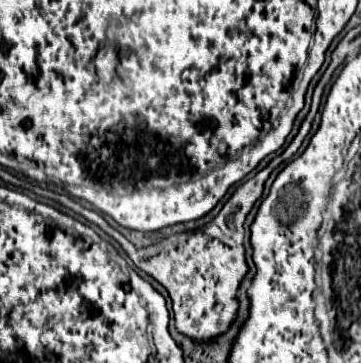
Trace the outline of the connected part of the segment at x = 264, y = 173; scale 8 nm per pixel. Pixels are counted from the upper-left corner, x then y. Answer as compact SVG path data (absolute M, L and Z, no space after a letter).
M337 46L333 52L332 61L324 72L323 76L316 85L310 111L303 120L297 135L294 137L288 147L278 156L273 158L263 170L259 170L251 180L243 182L235 194L225 202L225 206L221 208L221 212L203 228L195 230L195 232L181 232L181 234L173 234L153 246L147 248L135 248L121 232L117 232L115 228L111 228L107 224L107 220L93 212L83 208L79 202L75 202L71 196L67 194L57 194L57 192L49 192L47 198L59 202L61 206L73 210L75 214L87 218L89 222L97 224L99 228L103 228L109 236L113 236L121 248L127 252L127 256L133 260L133 264L147 272L149 276L153 276L159 284L163 284L171 296L173 302L173 312L175 312L175 326L181 334L191 336L193 340L211 340L213 336L219 336L221 332L225 332L229 328L229 324L233 322L235 314L237 314L237 300L235 300L235 290L239 288L241 278L247 272L247 264L245 264L245 248L243 248L243 210L249 212L249 208L253 208L253 204L261 198L263 194L263 186L269 178L269 174L275 170L281 163L289 161L297 152L303 140L311 129L313 119L321 106L321 98L326 84L331 80L332 74L339 64L334 64L333 60L337 58L345 58L345 50L343 46Z

